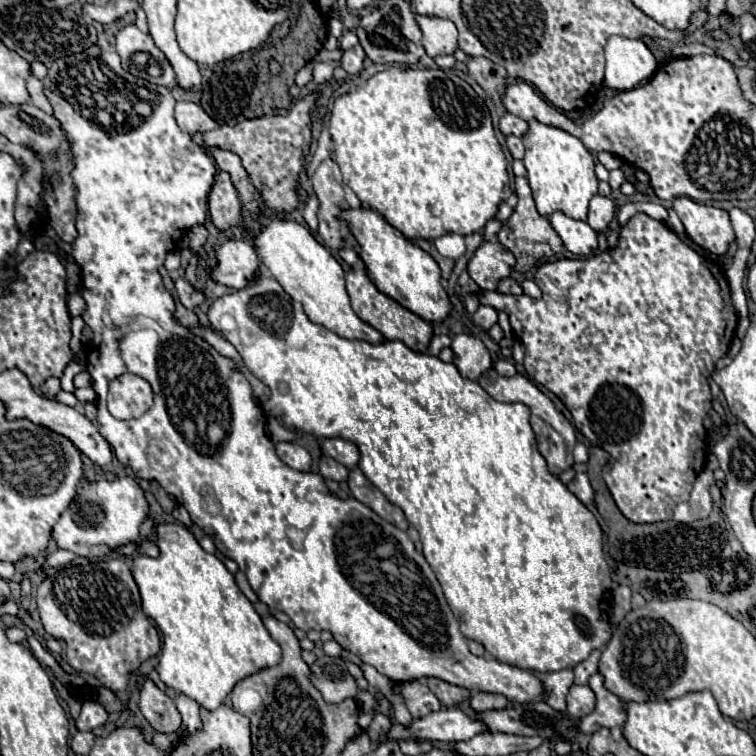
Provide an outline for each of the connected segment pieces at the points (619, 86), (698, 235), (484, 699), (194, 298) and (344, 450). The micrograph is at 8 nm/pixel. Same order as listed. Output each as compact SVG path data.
M612 36L606 44L604 84L614 90L632 90L646 82L658 68L654 54L642 40Z
M686 196L674 198L672 208L680 216L686 234L694 244L716 256L726 254L728 244L734 240L734 230L726 210L698 204Z
M476 692L470 698L470 708L474 712L486 712L486 710L502 710L506 708L508 700L498 694L488 694L488 692Z
M176 278L174 280L174 286L176 286L176 292L178 292L178 298L180 298L180 302L186 306L186 308L196 308L198 304L202 304L204 302L204 294L202 292L196 292L194 290L194 286L192 284L188 284L184 278Z
M326 438L322 442L322 450L324 450L324 454L332 456L340 464L344 464L346 468L356 466L358 460L360 460L358 446L354 442L350 442L350 440L344 440L344 438Z

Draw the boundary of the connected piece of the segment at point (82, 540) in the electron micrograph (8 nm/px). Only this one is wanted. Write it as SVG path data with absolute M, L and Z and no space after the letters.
M130 476L116 478L116 480L84 482L80 484L72 504L54 524L52 538L56 540L58 548L70 550L82 558L102 560L124 544L142 542L140 526L148 518L148 512L150 512L150 506L144 492L140 484Z

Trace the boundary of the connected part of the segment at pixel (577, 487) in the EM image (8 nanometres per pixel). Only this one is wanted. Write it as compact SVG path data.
M578 472L574 476L574 480L568 484L568 490L584 504L592 504L594 502L594 490L592 490L592 486L588 482L588 476L582 474L582 472Z

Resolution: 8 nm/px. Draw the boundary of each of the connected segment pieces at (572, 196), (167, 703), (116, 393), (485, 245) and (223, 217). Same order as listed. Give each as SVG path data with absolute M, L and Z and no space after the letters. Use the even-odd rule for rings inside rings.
M530 120L522 142L526 146L526 156L522 162L528 170L528 180L538 212L542 216L550 216L552 212L562 210L576 220L586 220L588 202L594 194L598 194L598 178L594 174L594 156L586 150L582 140L560 128Z
M144 680L140 688L140 710L150 726L162 734L176 732L182 724L176 704L152 680Z
M130 372L114 378L108 388L108 412L118 420L142 416L154 404L154 392L146 380Z
M482 242L468 262L472 280L482 290L496 290L498 282L508 278L514 266L514 256L498 242Z
M226 172L216 174L216 182L208 196L210 220L218 230L230 230L242 224L242 206L239 197Z

